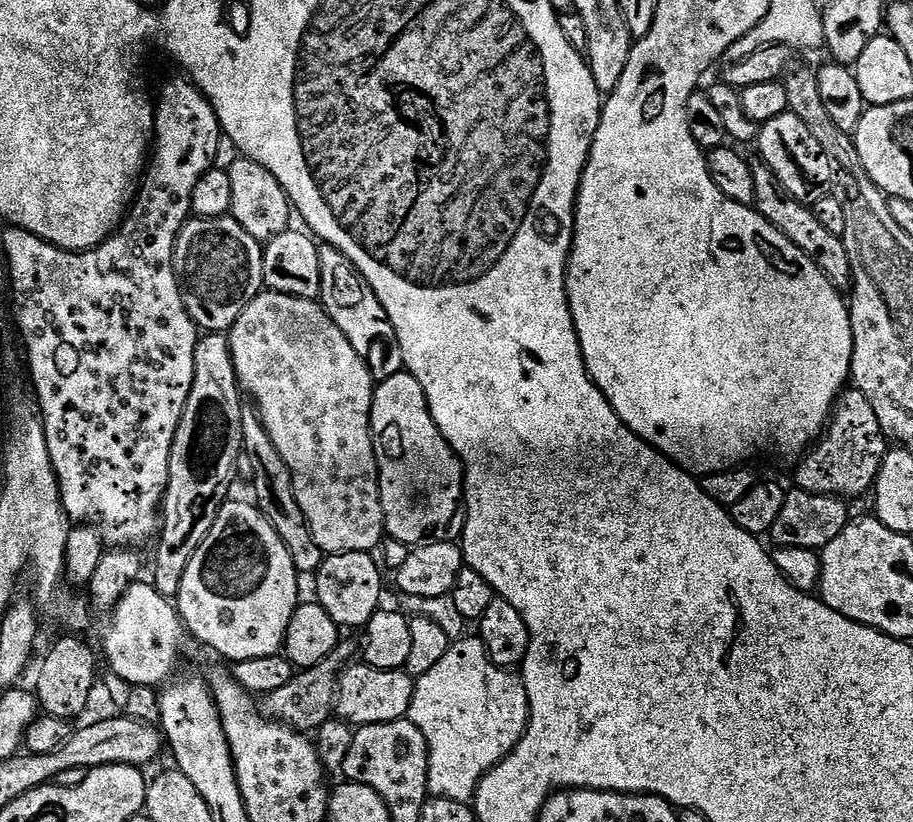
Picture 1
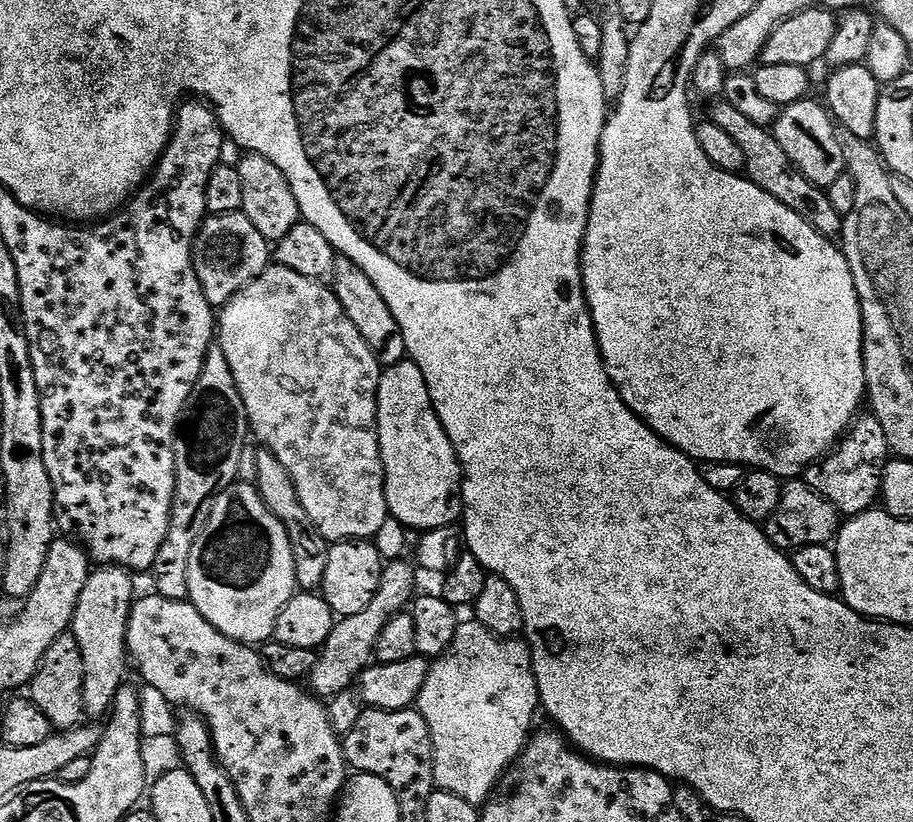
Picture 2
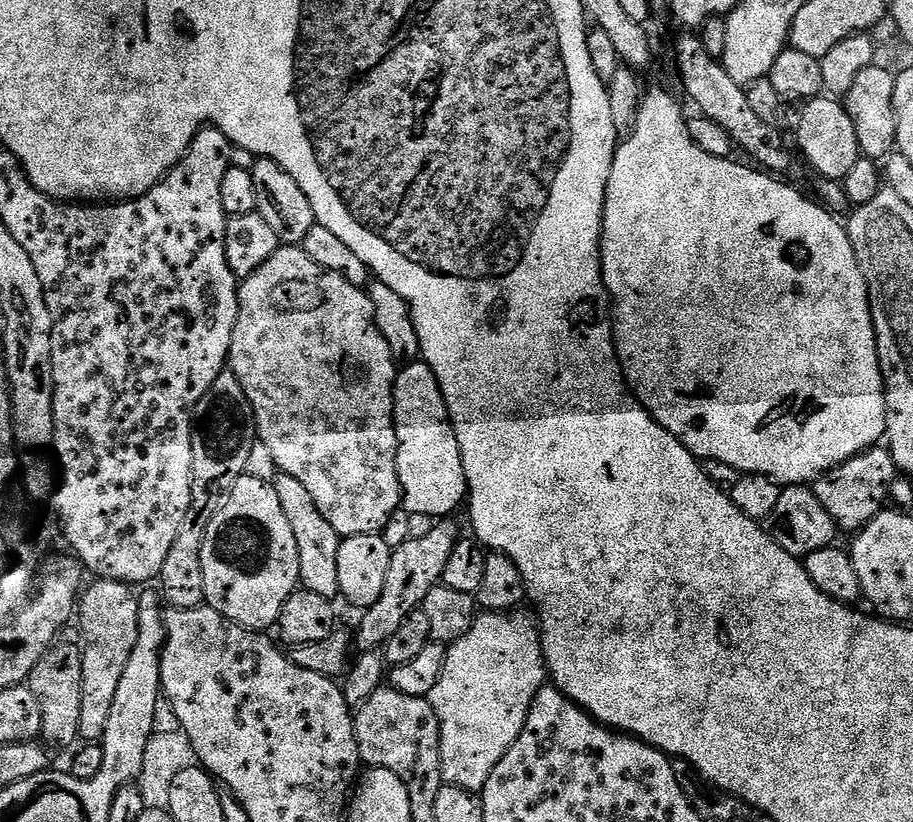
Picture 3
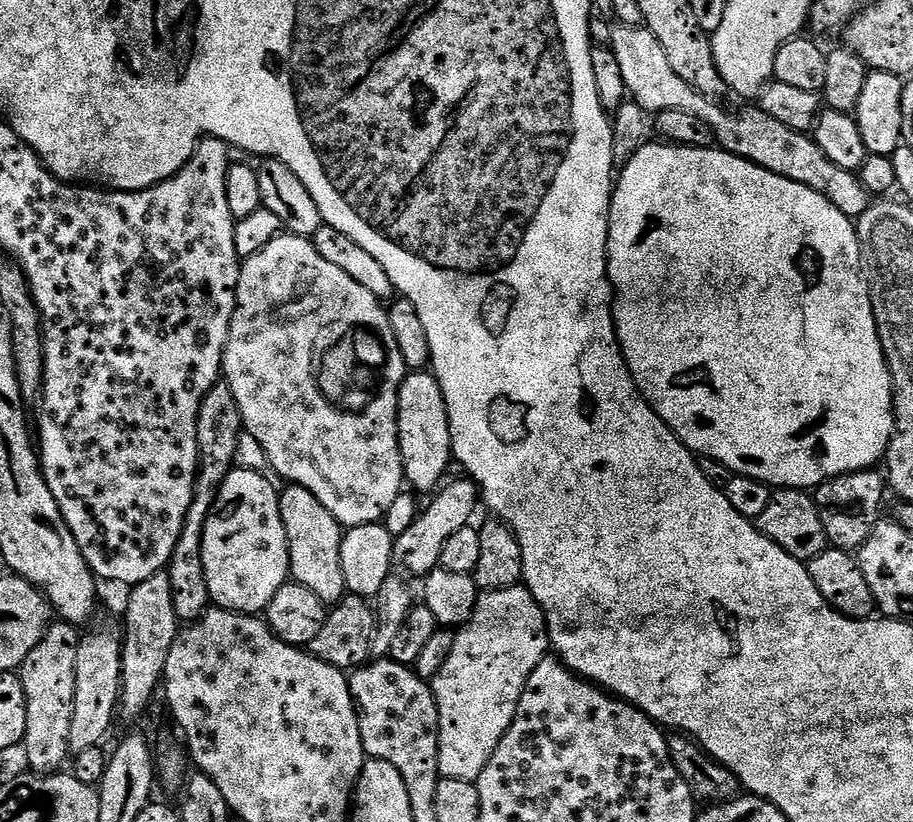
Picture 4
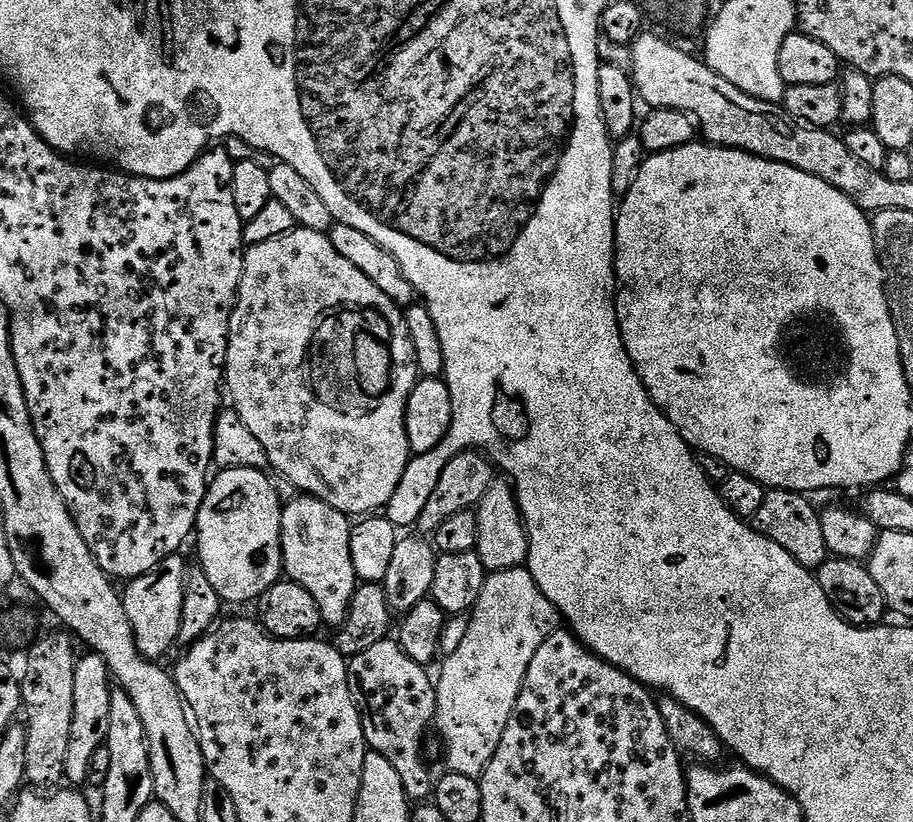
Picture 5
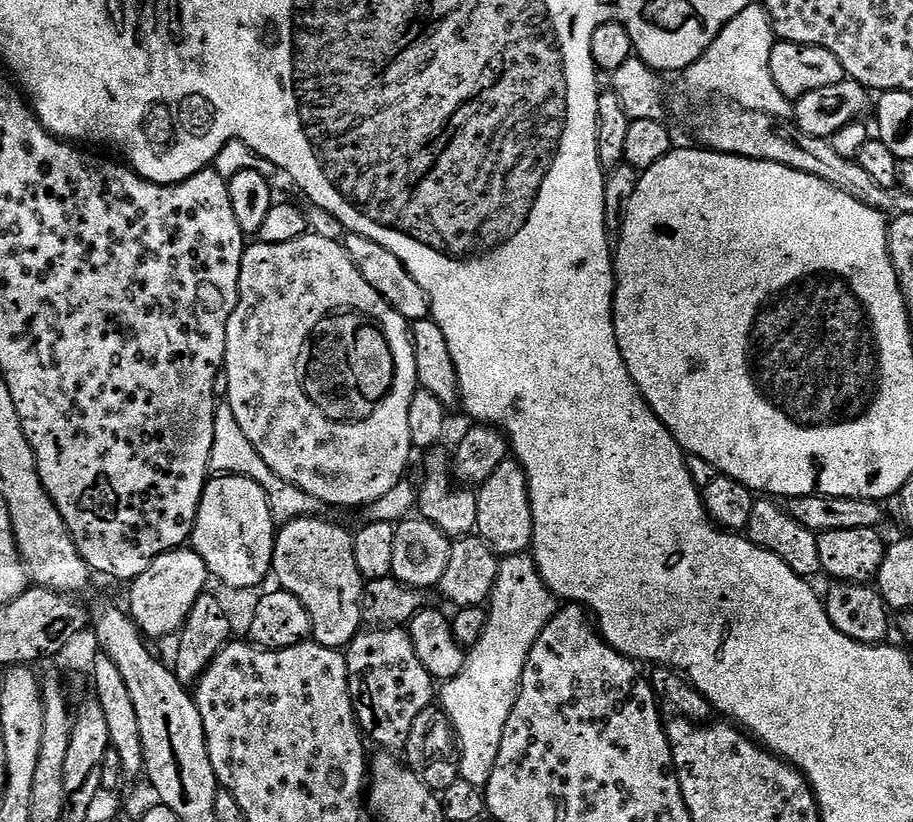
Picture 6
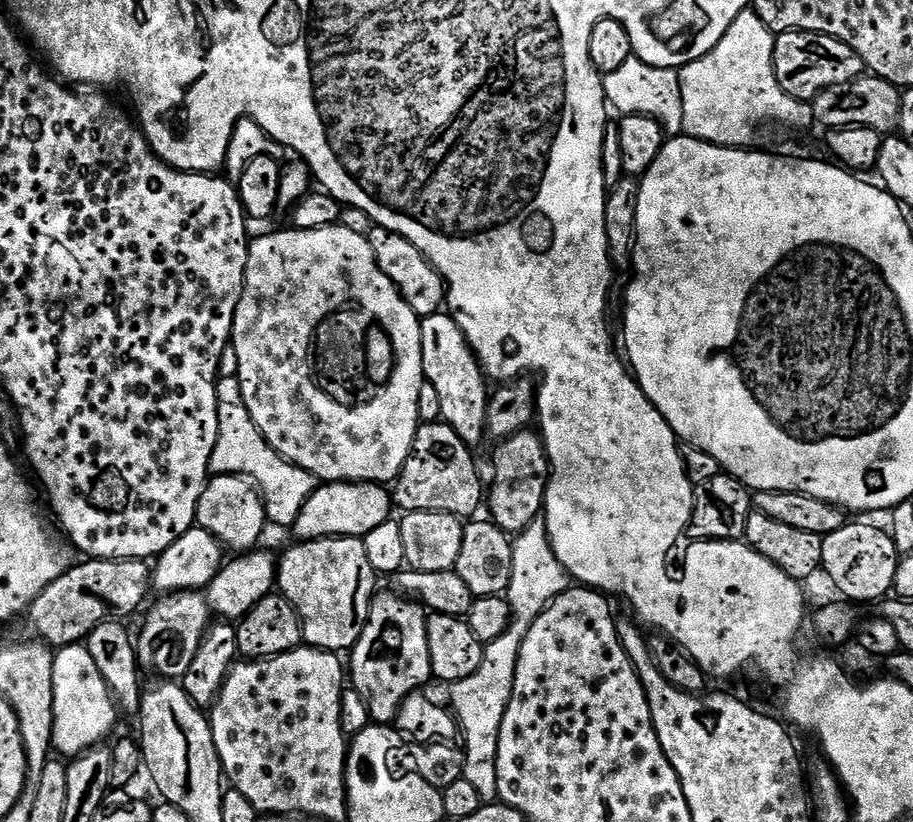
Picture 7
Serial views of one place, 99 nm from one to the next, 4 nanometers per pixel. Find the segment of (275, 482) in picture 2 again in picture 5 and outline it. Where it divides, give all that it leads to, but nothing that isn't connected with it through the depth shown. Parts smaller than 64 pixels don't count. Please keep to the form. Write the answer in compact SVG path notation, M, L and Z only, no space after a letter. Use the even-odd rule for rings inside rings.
M300 494L297 497L283 505L283 575L314 597L325 625L340 626L347 618L358 587L350 548L354 524L347 514L334 510L334 506L316 496Z

